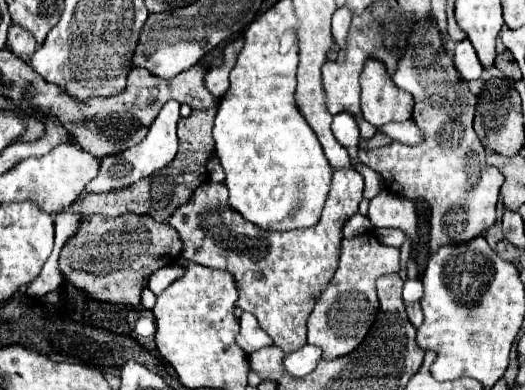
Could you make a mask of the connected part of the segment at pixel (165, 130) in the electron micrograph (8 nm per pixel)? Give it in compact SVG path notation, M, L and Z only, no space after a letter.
M168 101L162 111L158 113L158 117L154 119L154 123L150 125L148 129L148 135L142 139L142 143L118 153L118 155L108 155L108 157L102 157L100 159L100 171L98 175L84 187L84 195L90 195L90 193L108 193L108 191L114 191L114 189L124 189L124 187L130 187L134 185L136 181L140 181L142 177L148 177L152 175L154 171L166 167L176 151L178 151L178 137L176 137L176 123L180 119L180 103L178 101Z

